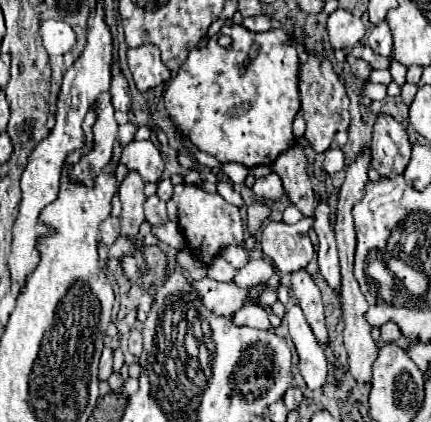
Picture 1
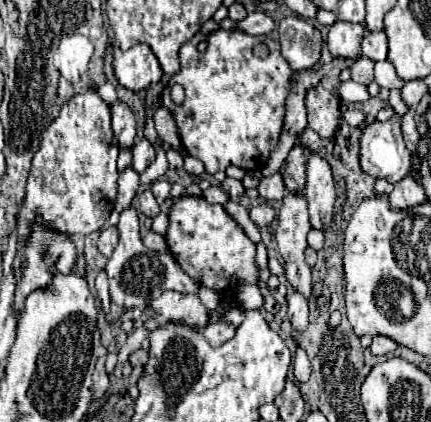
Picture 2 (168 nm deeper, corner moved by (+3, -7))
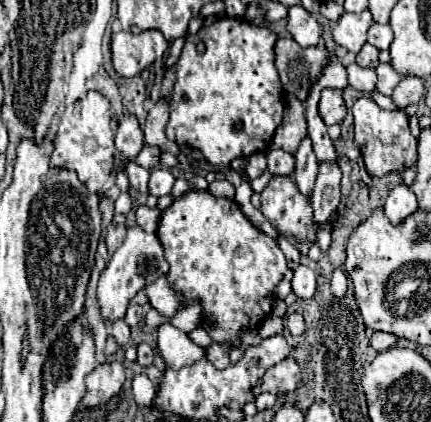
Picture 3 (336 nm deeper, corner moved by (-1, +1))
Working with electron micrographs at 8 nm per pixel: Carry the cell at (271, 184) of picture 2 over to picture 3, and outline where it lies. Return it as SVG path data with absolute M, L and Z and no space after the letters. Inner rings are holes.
M269 150L267 152L267 162L269 162L269 174L271 176L289 176L289 172L293 172L295 168L295 158L285 152L285 150Z

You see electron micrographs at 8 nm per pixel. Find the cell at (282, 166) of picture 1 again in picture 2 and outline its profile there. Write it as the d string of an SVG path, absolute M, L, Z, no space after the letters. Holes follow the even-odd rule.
M295 144L293 150L289 152L283 168L281 168L285 186L287 186L289 192L293 192L293 188L305 186L305 162L307 162L305 148L301 144Z

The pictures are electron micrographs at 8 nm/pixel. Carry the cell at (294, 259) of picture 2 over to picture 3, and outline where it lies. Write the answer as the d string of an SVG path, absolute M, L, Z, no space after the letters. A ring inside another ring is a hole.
M305 138L295 154L295 178L293 180L297 180L297 188L301 188L305 196L311 196L315 178L317 178L317 158L311 150L311 140Z

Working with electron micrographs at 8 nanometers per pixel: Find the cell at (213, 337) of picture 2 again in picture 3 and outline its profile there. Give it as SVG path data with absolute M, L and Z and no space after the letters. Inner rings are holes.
M195 328L193 332L189 332L189 338L201 348L209 348L209 344L213 344L213 338L203 328Z

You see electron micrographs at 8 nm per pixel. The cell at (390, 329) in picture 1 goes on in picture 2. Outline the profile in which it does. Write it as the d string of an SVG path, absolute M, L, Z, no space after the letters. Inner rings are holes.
M373 336L373 344L369 346L369 350L371 350L371 354L375 354L375 356L387 356L387 354L391 354L393 350L397 350L397 342L395 340L391 340L391 338L387 338L387 336Z

